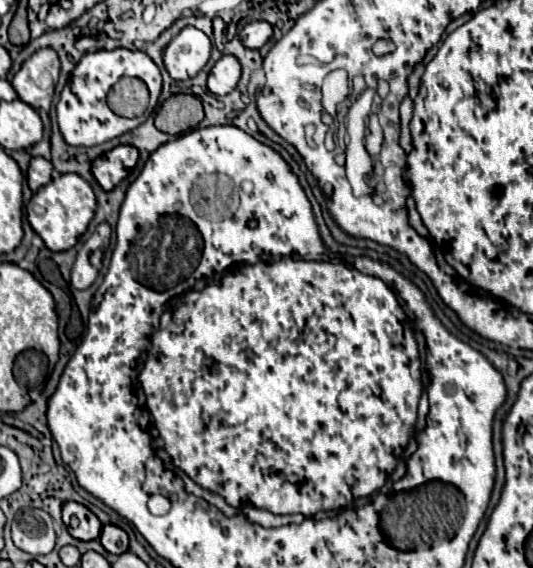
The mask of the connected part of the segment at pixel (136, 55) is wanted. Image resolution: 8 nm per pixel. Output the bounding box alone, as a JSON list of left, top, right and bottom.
[57,49,161,147]

